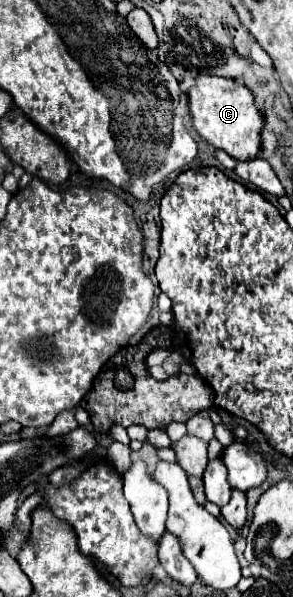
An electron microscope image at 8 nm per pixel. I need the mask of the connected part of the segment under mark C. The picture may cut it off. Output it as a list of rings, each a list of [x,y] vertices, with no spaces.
[[[198,77],[196,85],[188,91],[188,107],[192,115],[192,127],[206,143],[226,151],[238,161],[252,159],[260,151],[262,119],[254,107],[252,93],[244,85],[224,77]]]

